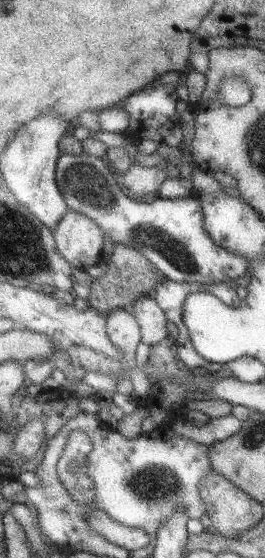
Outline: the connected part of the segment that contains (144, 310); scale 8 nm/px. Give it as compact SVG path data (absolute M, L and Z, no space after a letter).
M152 295L136 297L129 308L140 328L142 344L148 344L151 347L153 344L163 341L169 342L166 332L166 317Z

